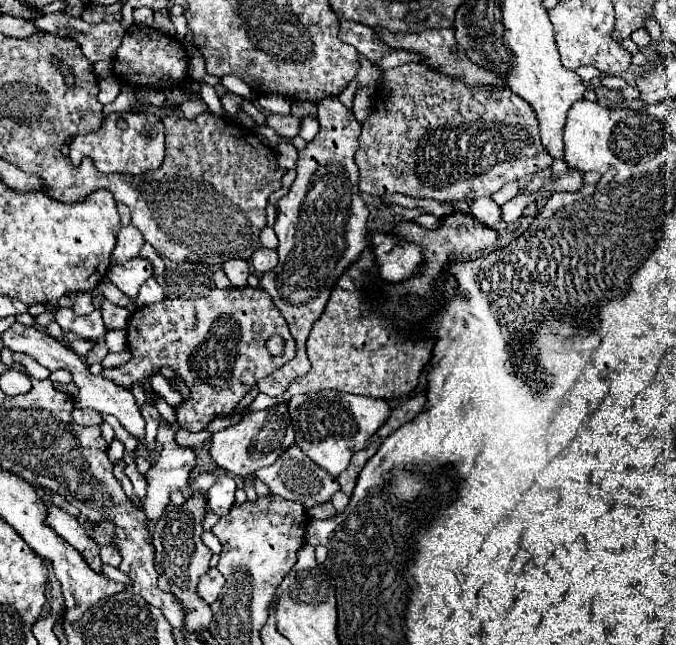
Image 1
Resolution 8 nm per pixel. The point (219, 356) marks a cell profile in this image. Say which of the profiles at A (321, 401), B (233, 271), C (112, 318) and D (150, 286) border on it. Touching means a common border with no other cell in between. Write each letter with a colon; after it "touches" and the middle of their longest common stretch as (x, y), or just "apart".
A: apart
B: touches (238, 287)
C: touches (128, 321)
D: touches (151, 303)

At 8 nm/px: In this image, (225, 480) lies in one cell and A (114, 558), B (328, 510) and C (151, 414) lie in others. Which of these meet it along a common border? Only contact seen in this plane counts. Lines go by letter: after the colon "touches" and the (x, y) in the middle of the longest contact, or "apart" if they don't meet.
A: apart
B: apart
C: apart

